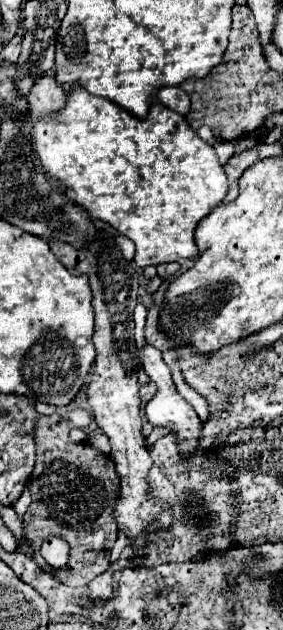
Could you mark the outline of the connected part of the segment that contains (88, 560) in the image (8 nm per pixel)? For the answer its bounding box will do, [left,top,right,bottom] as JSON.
[23,413,119,585]

